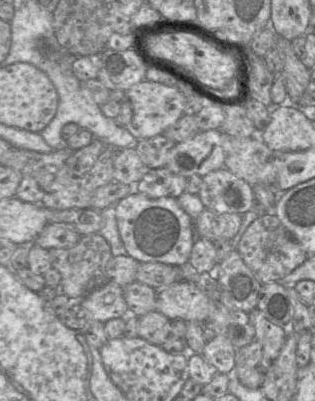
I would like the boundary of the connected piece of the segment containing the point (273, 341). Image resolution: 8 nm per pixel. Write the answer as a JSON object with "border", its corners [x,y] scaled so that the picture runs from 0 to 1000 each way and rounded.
{"border":[[[816,766],[787,786],[810,820],[810,848],[832,860],[832,893],[819,918],[841,933],[886,885],[908,848],[908,828],[895,813],[854,800]]]}

